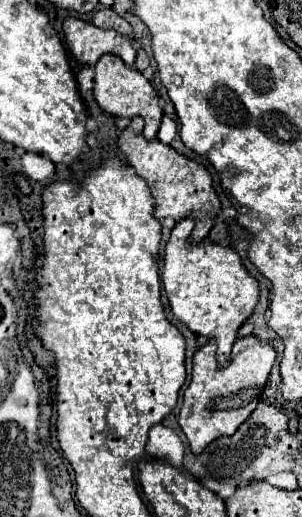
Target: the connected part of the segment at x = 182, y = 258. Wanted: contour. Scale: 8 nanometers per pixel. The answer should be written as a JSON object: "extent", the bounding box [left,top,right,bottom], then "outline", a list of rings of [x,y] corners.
{"extent":[162,217,260,363],"outline":[[[186,217],[172,229],[164,253],[162,283],[176,319],[186,323],[196,335],[214,337],[218,341],[216,359],[224,363],[230,355],[232,343],[238,337],[240,325],[252,315],[258,303],[260,287],[258,281],[242,265],[240,255],[238,251],[234,251],[234,247],[218,245],[208,239],[190,243],[188,237],[192,225],[192,217]]]}

